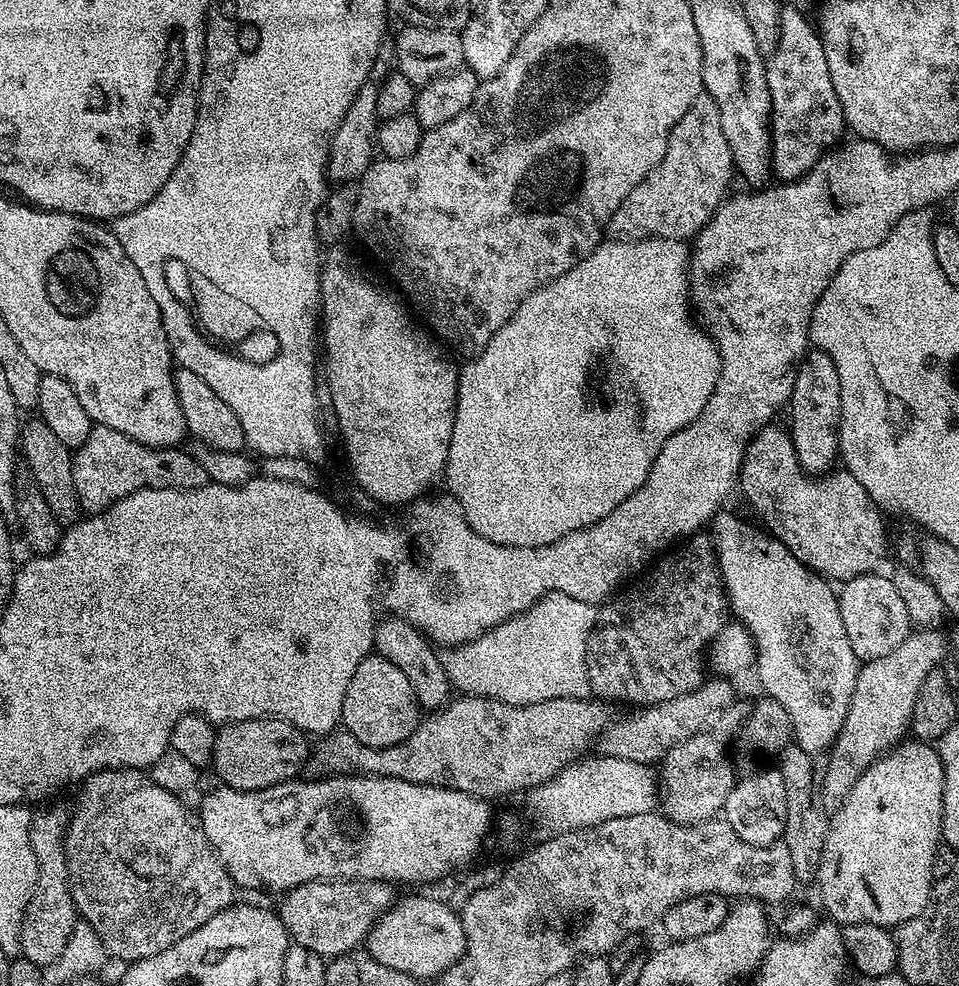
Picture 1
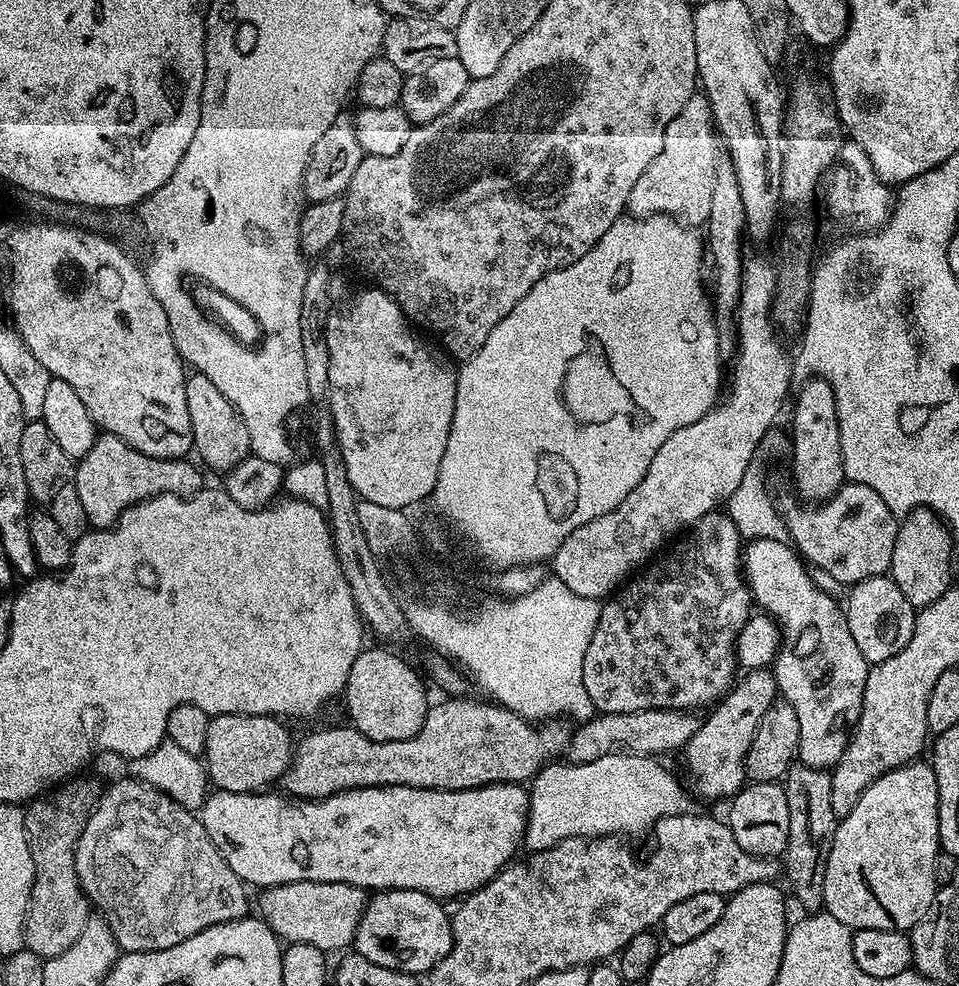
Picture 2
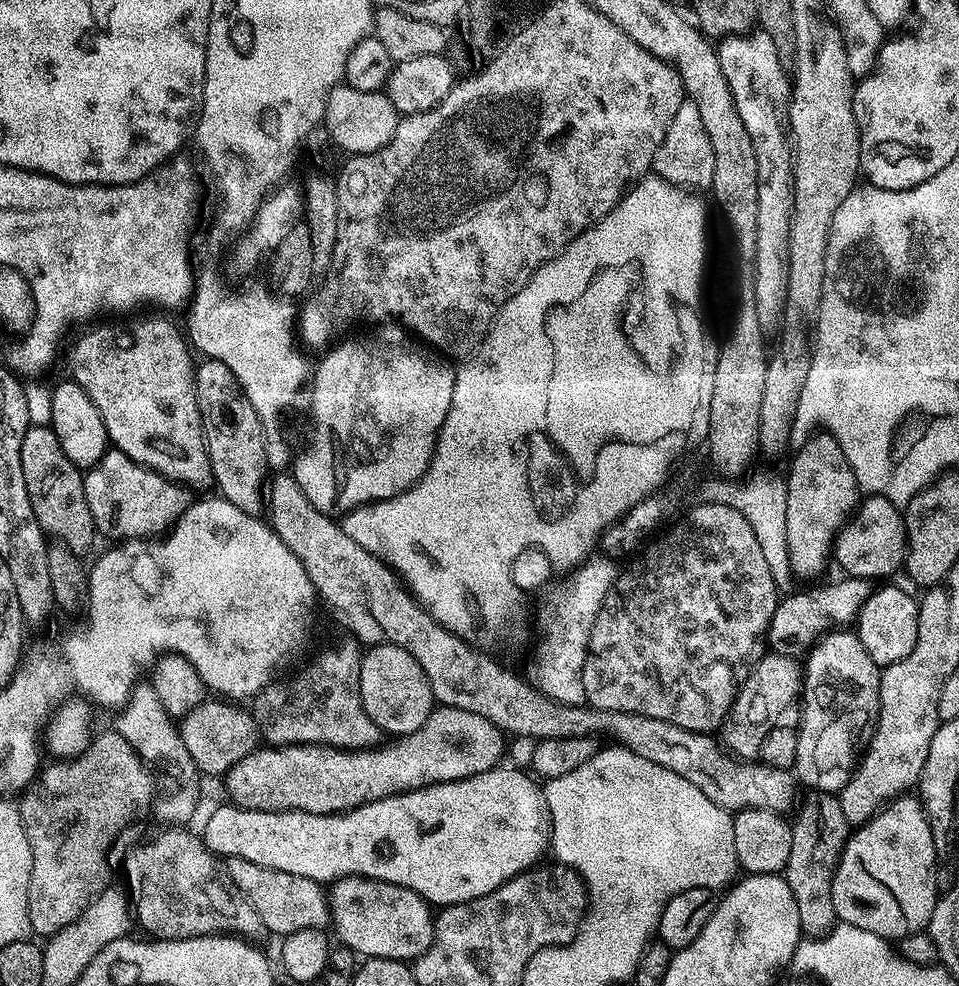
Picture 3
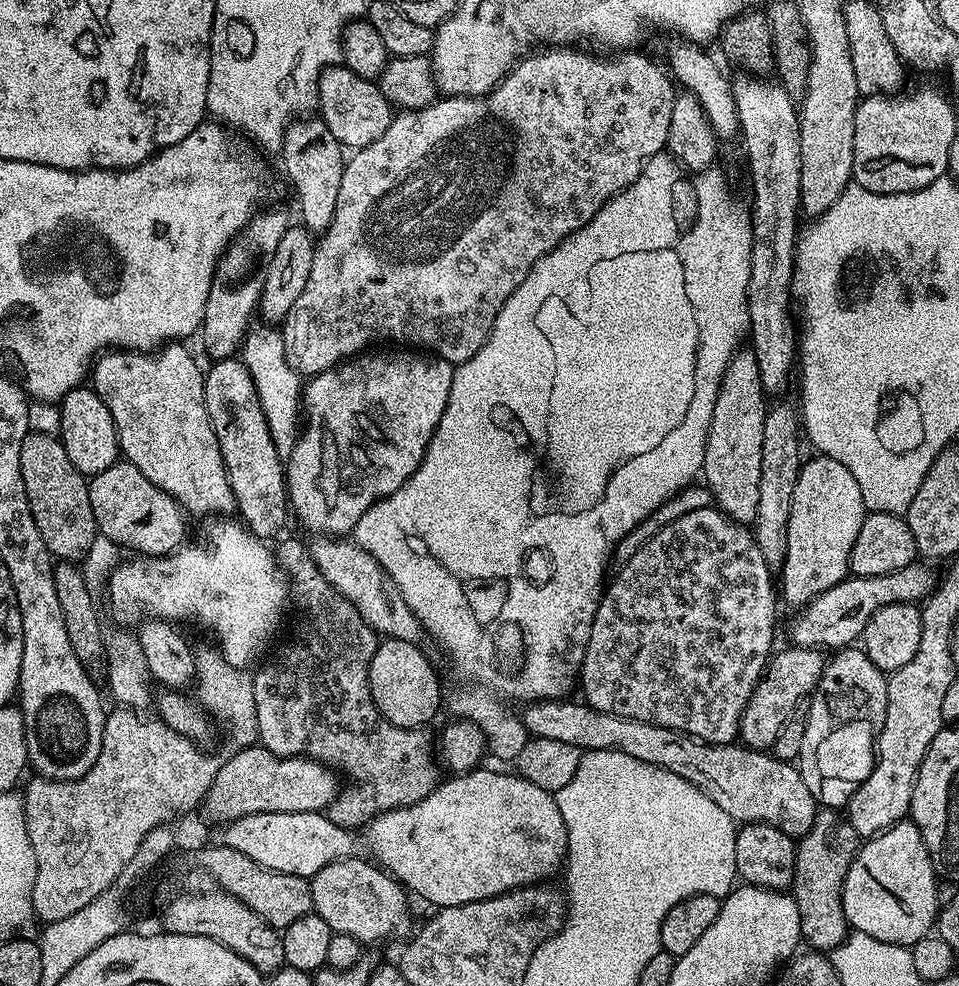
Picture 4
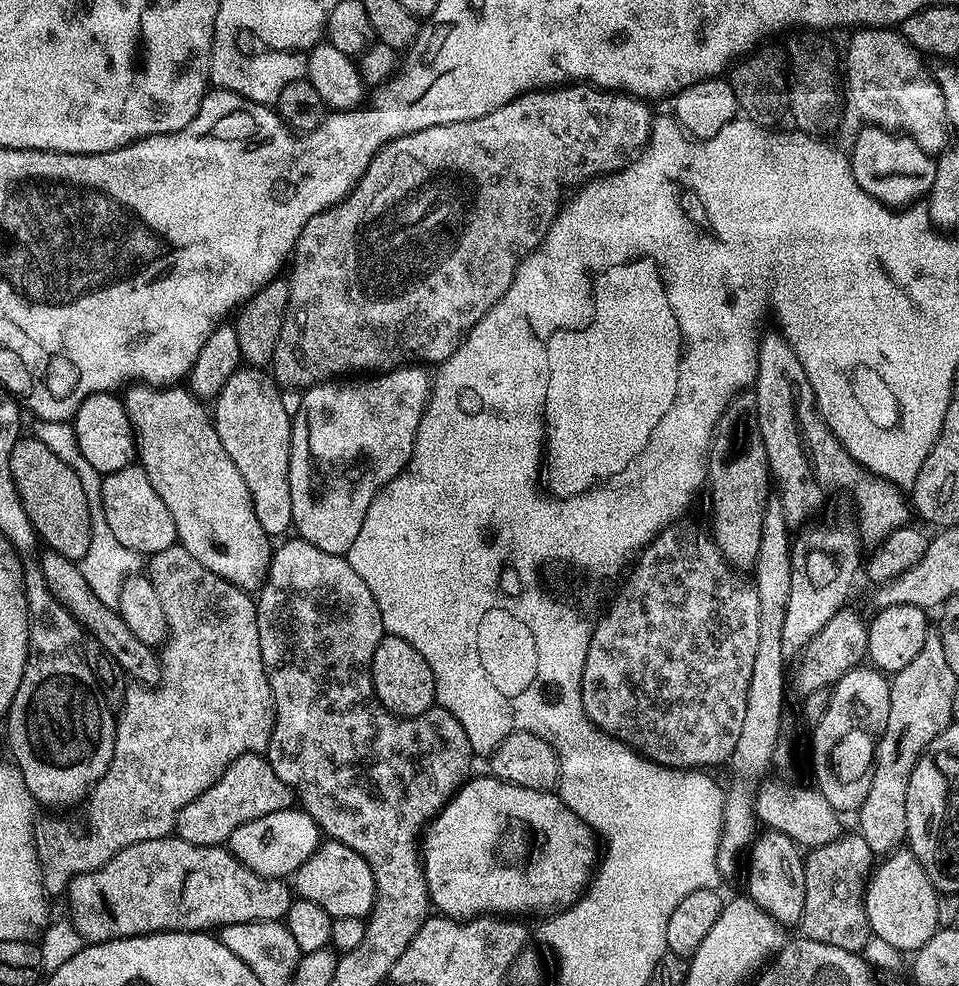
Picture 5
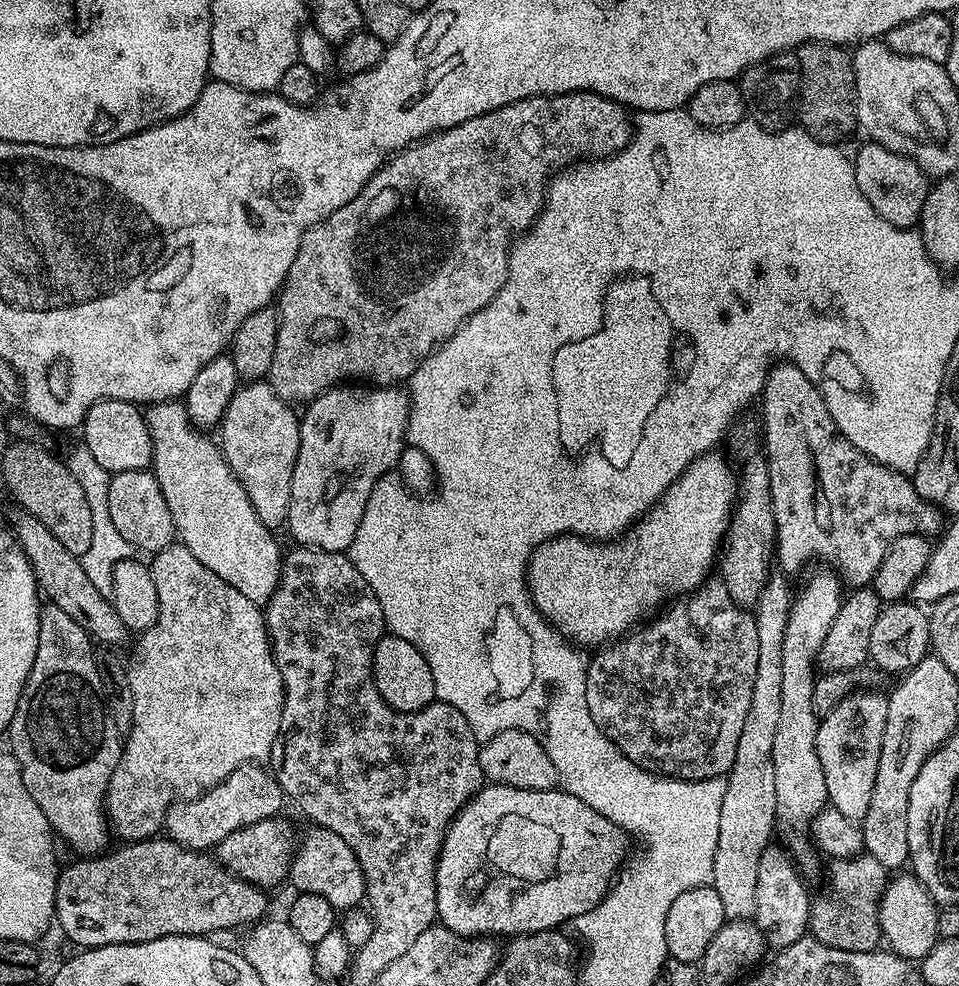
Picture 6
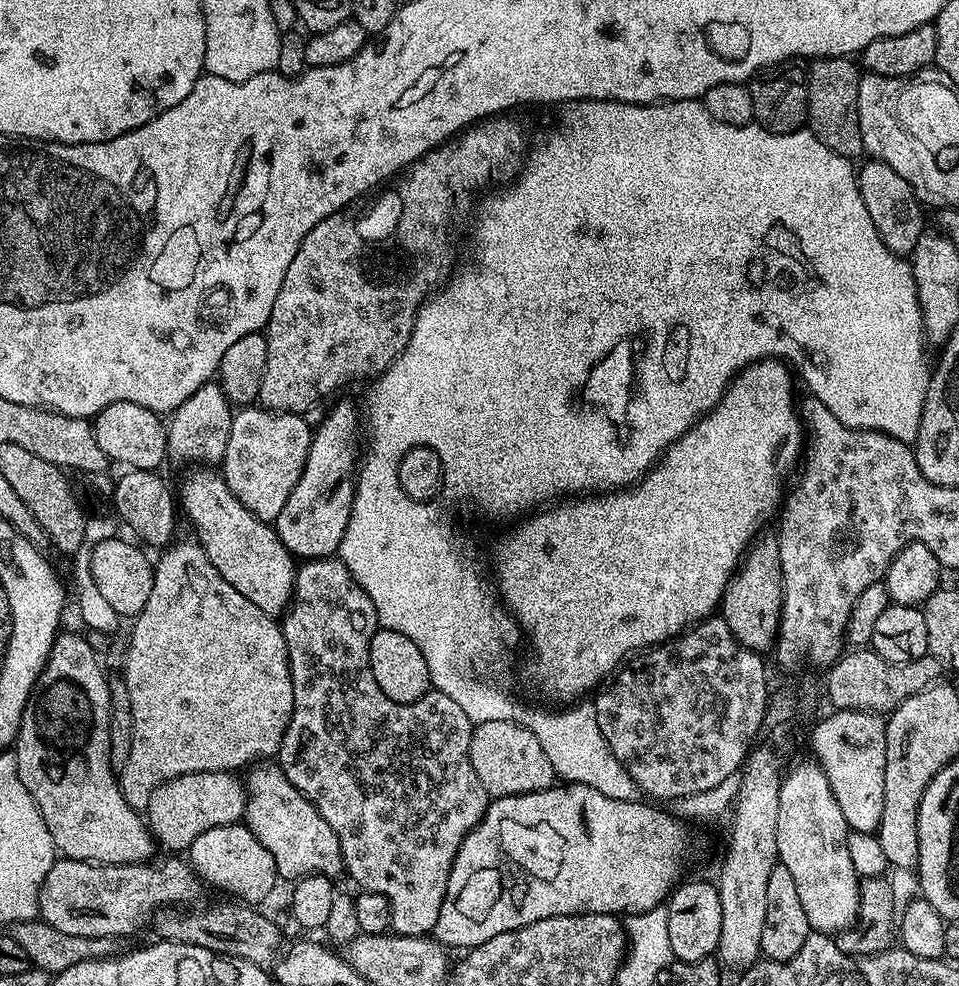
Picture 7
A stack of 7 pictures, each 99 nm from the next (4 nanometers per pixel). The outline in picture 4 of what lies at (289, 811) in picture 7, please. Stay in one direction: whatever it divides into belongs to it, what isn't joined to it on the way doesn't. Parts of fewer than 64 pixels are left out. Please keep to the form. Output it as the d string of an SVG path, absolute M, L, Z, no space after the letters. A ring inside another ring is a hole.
M349 858L330 862L326 866L322 866L322 870L318 870L316 876L311 877L310 883L312 886L312 912L320 916L322 922L326 922L326 926L330 926L330 930L334 934L350 934L350 938L354 938L358 943L371 946L371 944L378 943L379 940L400 936L408 928L409 893L405 891L395 876L388 875L383 868L367 859Z

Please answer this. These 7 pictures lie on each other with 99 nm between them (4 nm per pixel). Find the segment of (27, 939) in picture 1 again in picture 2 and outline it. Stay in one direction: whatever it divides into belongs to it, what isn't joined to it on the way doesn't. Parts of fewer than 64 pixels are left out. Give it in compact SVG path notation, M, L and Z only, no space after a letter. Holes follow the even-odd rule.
M68 782L45 792L24 808L24 829L28 835L28 845L30 854L34 858L36 871L24 919L24 947L45 958L62 954L62 950L70 950L70 946L74 946L78 934L82 934L82 930L88 925L90 919L90 913L88 913L90 901L80 888L76 873L76 843L88 820L88 814L94 807L94 796L88 793L86 785L72 783L76 782Z

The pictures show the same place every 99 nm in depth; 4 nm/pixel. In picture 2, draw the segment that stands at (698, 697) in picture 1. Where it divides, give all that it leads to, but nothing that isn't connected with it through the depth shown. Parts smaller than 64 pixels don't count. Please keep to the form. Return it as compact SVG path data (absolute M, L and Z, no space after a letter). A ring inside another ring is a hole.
M651 708L630 714L596 714L591 720L581 723L569 735L566 760L570 764L598 762L598 758L616 756L627 752L634 756L663 757L663 752L679 751L694 738L701 717L692 710L679 708Z

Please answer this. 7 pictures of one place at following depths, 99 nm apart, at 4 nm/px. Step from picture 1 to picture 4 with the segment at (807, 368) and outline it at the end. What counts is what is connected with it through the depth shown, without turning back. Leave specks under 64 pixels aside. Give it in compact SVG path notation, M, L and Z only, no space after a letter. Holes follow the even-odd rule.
M823 454L813 455L813 460L805 459L800 465L798 482L794 482L794 502L790 506L790 522L786 534L786 558L783 568L778 572L778 588L782 600L792 610L807 608L818 594L830 590L830 586L838 586L849 575L848 553L854 546L854 538L858 538L858 530L862 530L862 522L866 509L862 502L862 490L858 482L854 482L854 474L842 466L834 458Z

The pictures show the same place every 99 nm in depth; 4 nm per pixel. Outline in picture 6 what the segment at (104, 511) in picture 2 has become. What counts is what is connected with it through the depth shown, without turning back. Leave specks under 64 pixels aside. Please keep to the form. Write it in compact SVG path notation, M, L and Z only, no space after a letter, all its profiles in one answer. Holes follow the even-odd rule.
M139 468L115 473L110 482L109 508L110 521L114 522L115 529L133 549L141 548L147 554L155 554L173 543L176 527L170 506L166 506L166 498L162 498L162 486L158 486L151 471Z

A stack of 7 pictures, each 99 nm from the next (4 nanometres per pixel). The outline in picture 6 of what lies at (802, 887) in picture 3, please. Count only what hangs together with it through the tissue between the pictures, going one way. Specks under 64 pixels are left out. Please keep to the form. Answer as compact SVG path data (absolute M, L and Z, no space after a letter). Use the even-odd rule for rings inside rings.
M867 854L851 856L845 860L832 860L828 868L828 885L824 893L812 901L812 913L808 919L810 934L818 942L826 946L834 946L834 950L850 950L851 952L874 952L881 947L880 931L880 899L890 879L889 869L878 862L878 858Z

